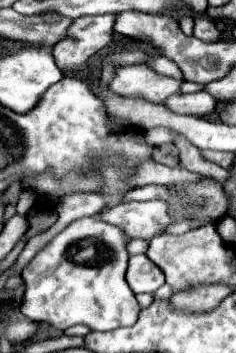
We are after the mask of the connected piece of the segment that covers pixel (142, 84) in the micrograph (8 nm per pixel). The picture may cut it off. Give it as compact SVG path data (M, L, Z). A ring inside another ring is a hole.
M144 64L116 68L110 80L110 90L120 96L142 96L152 102L164 102L168 96L180 92L182 80L158 76Z

